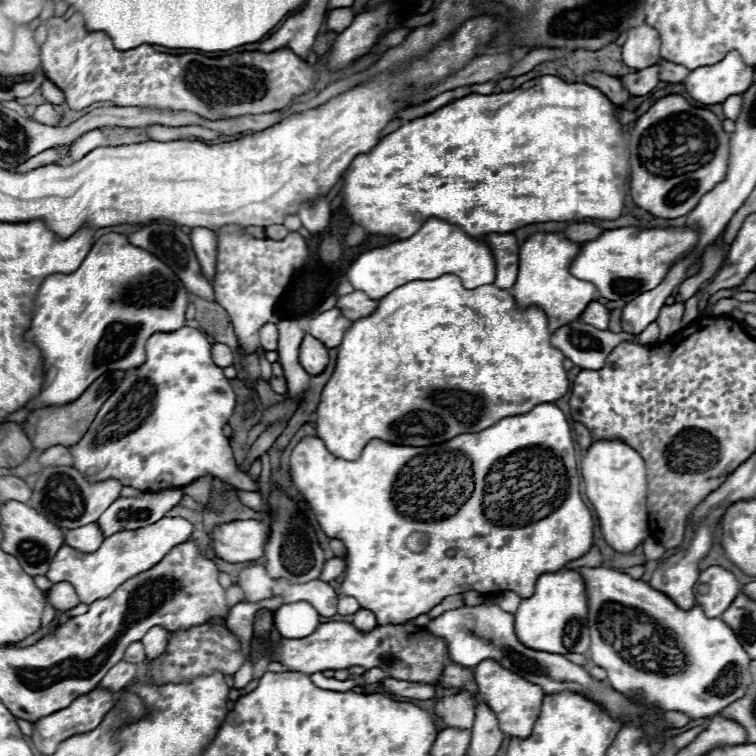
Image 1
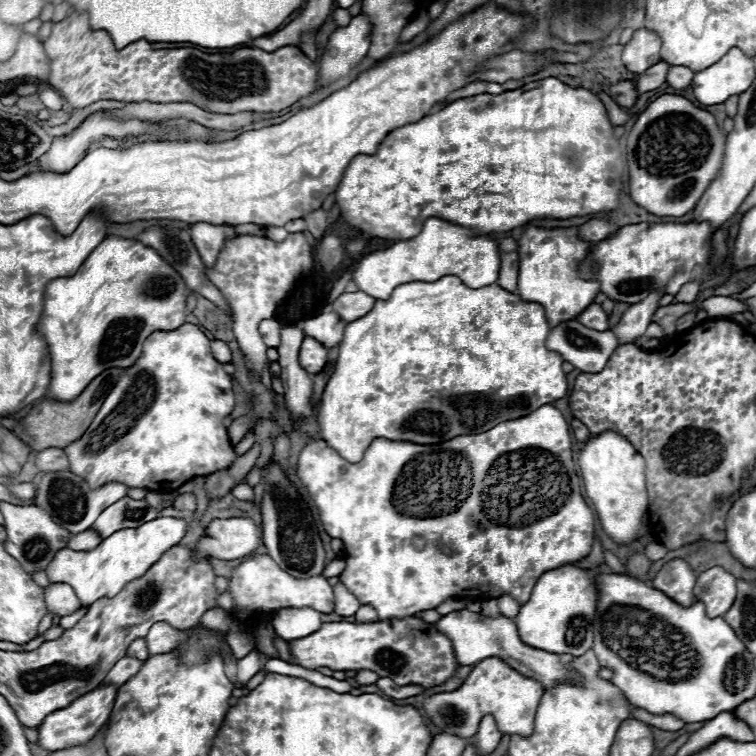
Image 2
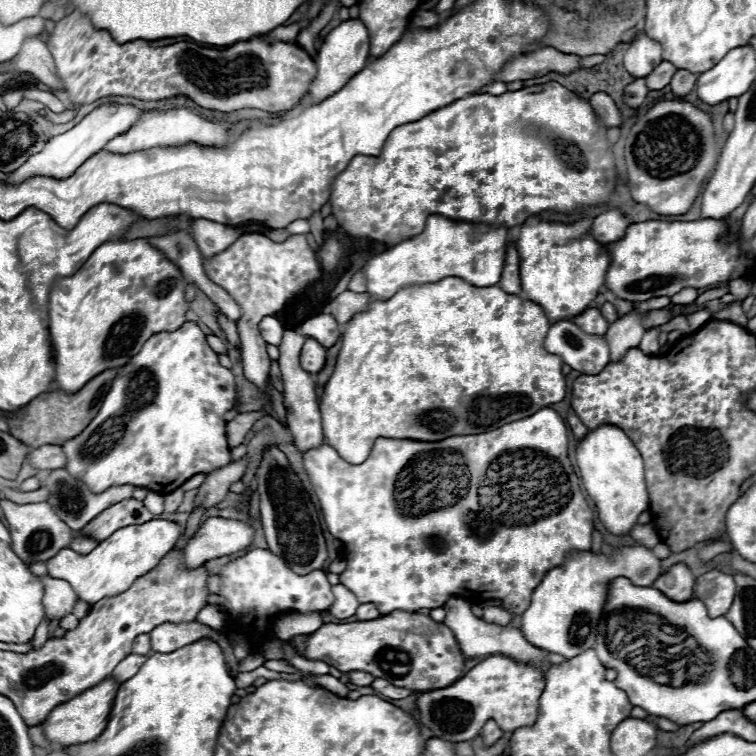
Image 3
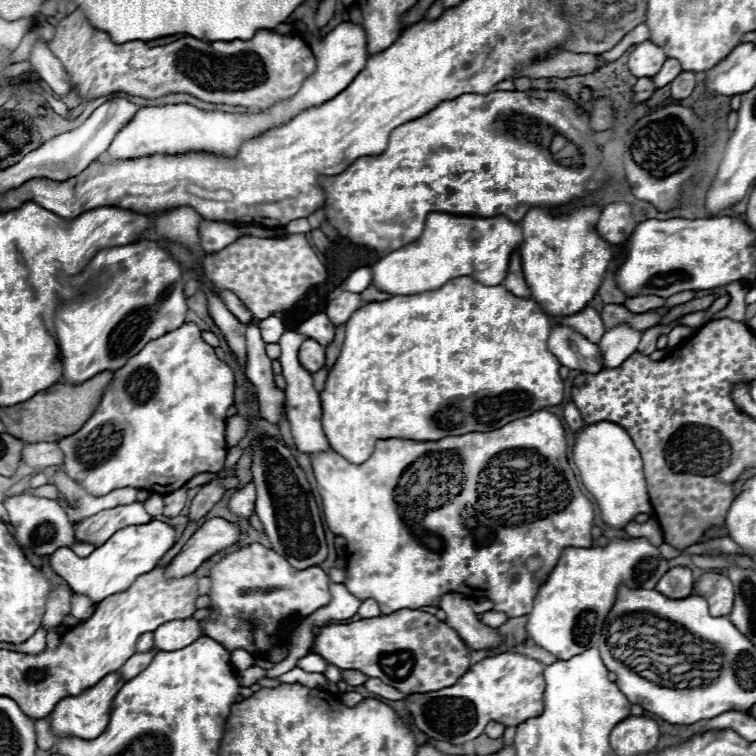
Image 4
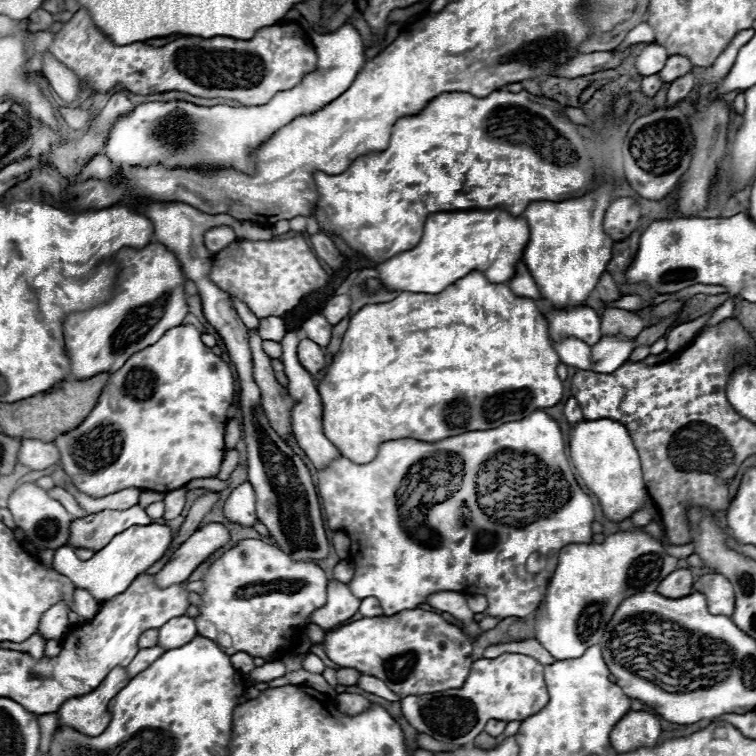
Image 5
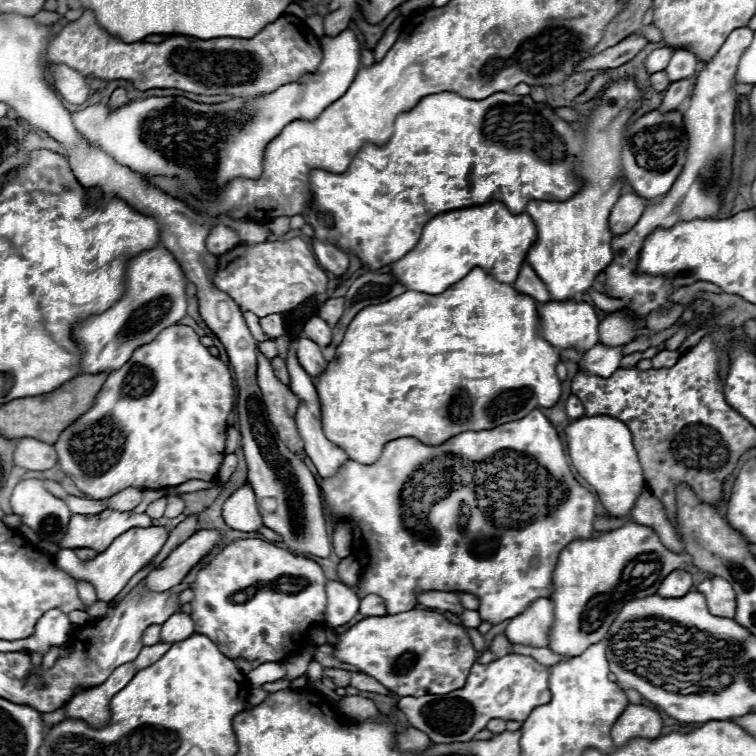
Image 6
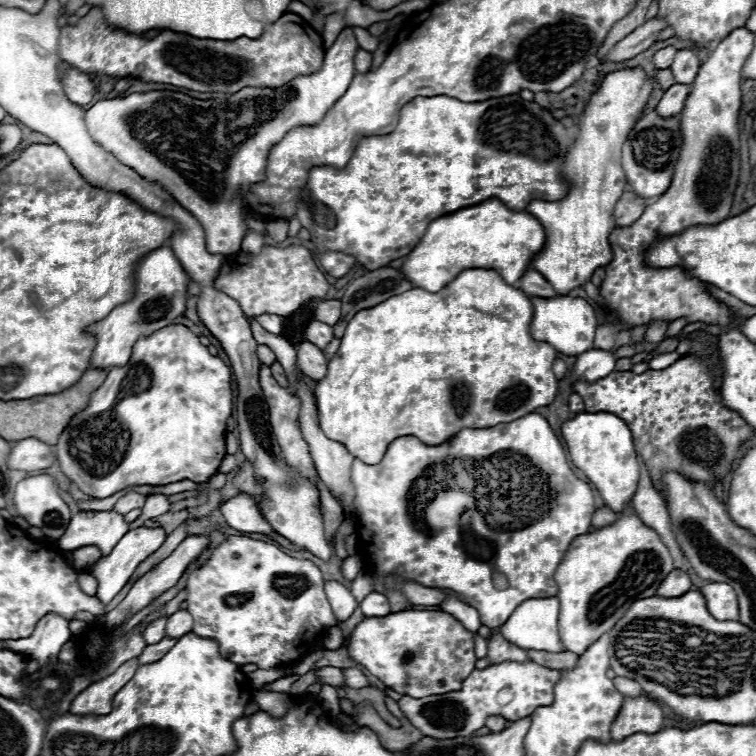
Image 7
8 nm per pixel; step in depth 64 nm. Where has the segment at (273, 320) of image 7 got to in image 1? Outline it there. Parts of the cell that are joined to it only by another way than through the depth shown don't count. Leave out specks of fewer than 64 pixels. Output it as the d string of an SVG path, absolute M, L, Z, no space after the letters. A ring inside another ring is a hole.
M266 322L260 328L260 340L262 340L264 350L276 350L276 346L278 346L278 326L274 322Z

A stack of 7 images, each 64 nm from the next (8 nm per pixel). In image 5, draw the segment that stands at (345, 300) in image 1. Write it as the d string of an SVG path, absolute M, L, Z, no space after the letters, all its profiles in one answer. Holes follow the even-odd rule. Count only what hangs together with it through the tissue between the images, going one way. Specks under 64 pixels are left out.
M342 294L342 296L334 296L326 302L322 314L330 324L338 324L338 320L342 320L342 316L346 316L346 312L350 312L350 296Z

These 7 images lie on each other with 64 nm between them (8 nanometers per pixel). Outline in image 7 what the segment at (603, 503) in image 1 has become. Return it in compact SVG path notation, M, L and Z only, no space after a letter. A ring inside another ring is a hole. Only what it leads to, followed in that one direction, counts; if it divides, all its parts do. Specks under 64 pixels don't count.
M580 412L562 424L562 438L566 440L574 466L590 478L604 498L604 504L614 512L620 512L634 496L640 478L640 464L636 460L632 434L626 422L608 412Z

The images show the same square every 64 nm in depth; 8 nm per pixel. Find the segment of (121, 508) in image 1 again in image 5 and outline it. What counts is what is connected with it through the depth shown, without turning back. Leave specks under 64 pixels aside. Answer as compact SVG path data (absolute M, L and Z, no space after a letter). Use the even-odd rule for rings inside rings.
M138 506L128 510L104 510L72 520L68 544L74 548L90 548L98 552L128 526L148 526L150 522L152 520Z

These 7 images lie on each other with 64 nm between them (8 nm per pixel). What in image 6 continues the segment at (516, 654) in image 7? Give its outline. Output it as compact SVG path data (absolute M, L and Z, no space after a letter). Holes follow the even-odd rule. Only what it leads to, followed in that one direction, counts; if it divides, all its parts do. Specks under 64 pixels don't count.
M496 636L490 644L490 650L496 654L496 658L502 658L502 656L508 656L508 654L514 654L514 648L512 644L506 640L506 636Z

